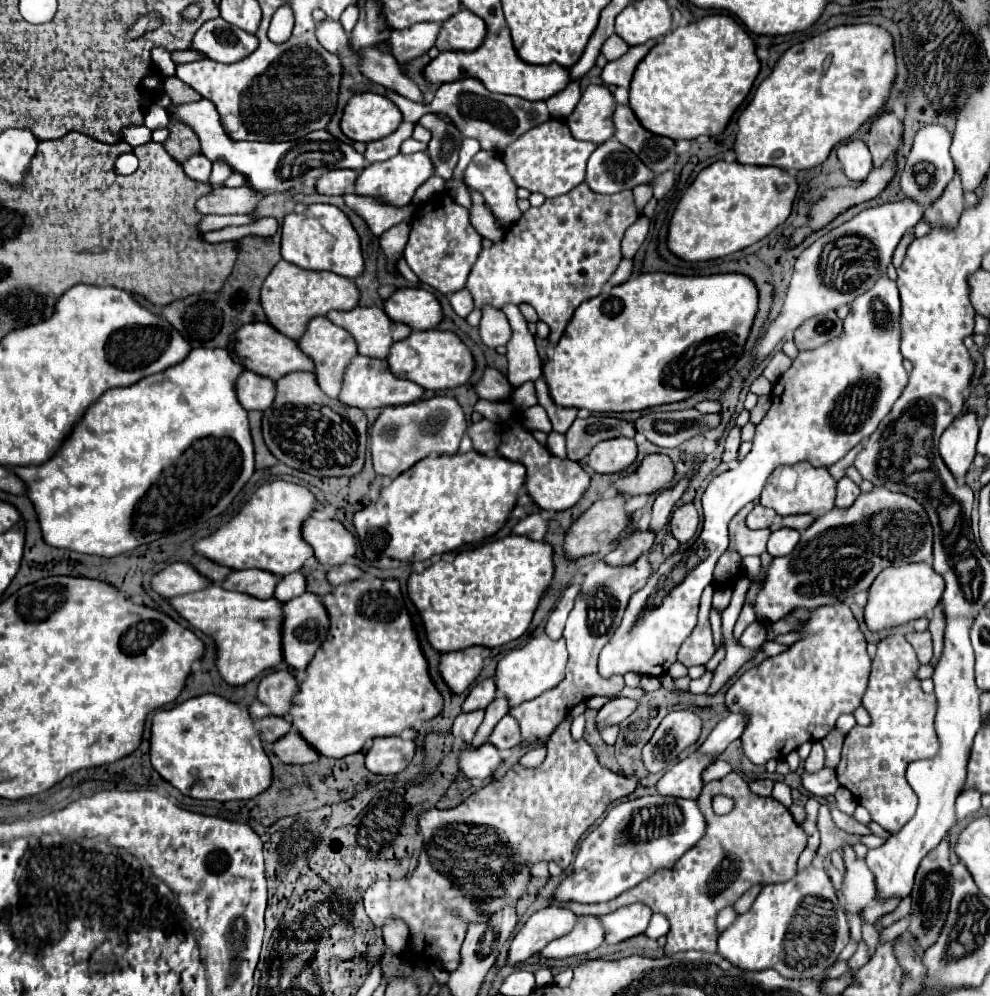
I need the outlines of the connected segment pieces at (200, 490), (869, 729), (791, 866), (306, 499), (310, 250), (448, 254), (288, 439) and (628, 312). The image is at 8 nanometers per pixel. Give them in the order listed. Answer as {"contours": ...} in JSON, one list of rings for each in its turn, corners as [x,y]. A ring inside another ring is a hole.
{"contours":[[[[196,348],[180,364],[176,364],[160,374],[142,378],[140,382],[126,386],[126,388],[112,388],[112,390],[104,392],[100,396],[100,400],[94,402],[86,410],[84,418],[76,424],[72,434],[66,438],[62,448],[52,456],[52,460],[38,464],[38,466],[14,468],[14,472],[28,484],[28,496],[36,506],[46,544],[56,546],[56,548],[70,548],[70,550],[76,550],[82,554],[110,558],[110,556],[130,552],[140,544],[154,542],[162,536],[182,532],[198,522],[206,522],[206,520],[222,514],[230,506],[234,496],[242,490],[242,486],[254,474],[254,444],[252,444],[252,434],[250,434],[248,412],[236,400],[236,380],[240,376],[240,372],[244,372],[244,366],[240,366],[240,362],[236,362],[232,358],[228,348]]],[[[892,634],[878,642],[870,682],[862,698],[862,706],[868,710],[872,722],[870,726],[854,726],[846,734],[842,760],[836,768],[840,786],[848,788],[870,812],[872,820],[890,834],[900,832],[914,816],[918,804],[916,792],[912,792],[906,780],[906,766],[914,760],[932,758],[940,750],[934,730],[936,696],[922,692],[916,676],[918,668],[916,652],[902,634]]],[[[730,772],[722,780],[708,782],[702,788],[698,804],[708,820],[708,830],[704,838],[676,862],[676,866],[656,872],[634,890],[622,892],[616,900],[602,904],[572,902],[568,908],[576,914],[610,914],[620,906],[642,902],[650,906],[652,912],[664,914],[670,922],[664,946],[666,956],[674,956],[684,950],[716,952],[716,940],[720,934],[716,928],[718,912],[724,906],[734,904],[754,884],[786,882],[794,878],[796,860],[806,848],[808,836],[804,828],[794,822],[784,804],[776,802],[772,796],[754,794],[744,776],[738,772]],[[716,794],[724,794],[734,800],[732,812],[720,816],[712,810],[712,798]]],[[[284,480],[262,484],[248,500],[248,504],[228,524],[218,528],[208,538],[200,540],[196,544],[196,550],[202,556],[234,570],[260,568],[278,576],[290,574],[294,570],[300,570],[312,556],[312,546],[300,536],[300,528],[304,526],[304,520],[310,518],[314,508],[316,496],[300,484]]],[[[310,204],[304,214],[288,214],[284,218],[282,258],[306,270],[328,270],[346,278],[358,278],[364,272],[360,236],[350,218],[332,204]]],[[[442,192],[416,208],[404,256],[420,282],[440,290],[442,294],[462,290],[480,250],[482,236],[470,224],[470,212],[462,208],[448,192]]],[[[314,372],[286,374],[280,380],[276,380],[276,390],[278,394],[274,404],[268,410],[264,410],[262,432],[266,446],[282,464],[314,476],[356,476],[362,472],[364,456],[368,450],[368,418],[360,408],[348,408],[340,402],[326,398],[324,392],[320,392],[320,386],[316,384]]],[[[648,272],[624,284],[608,286],[600,296],[580,304],[556,344],[554,356],[544,364],[542,372],[550,394],[558,406],[586,408],[590,412],[632,412],[686,400],[714,384],[736,364],[748,342],[756,306],[756,282],[740,272],[710,276]]]]}

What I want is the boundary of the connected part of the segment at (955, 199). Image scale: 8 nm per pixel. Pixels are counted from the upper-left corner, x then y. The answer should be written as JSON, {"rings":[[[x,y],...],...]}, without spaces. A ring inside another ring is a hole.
{"rings":[[[958,174],[946,186],[944,194],[924,210],[924,220],[930,228],[954,228],[958,224],[960,212],[964,210],[964,194]]]}

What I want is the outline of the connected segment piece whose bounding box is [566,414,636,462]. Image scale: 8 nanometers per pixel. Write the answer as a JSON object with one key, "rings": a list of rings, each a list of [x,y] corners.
{"rings":[[[592,414],[586,420],[578,418],[566,432],[568,458],[580,462],[582,454],[594,448],[600,440],[610,440],[618,436],[634,438],[636,436],[634,424],[628,420],[614,418],[614,416],[604,416],[604,414]]]}

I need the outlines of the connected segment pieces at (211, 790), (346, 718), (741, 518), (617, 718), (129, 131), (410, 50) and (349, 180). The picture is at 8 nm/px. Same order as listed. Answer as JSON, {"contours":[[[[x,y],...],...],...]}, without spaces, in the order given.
{"contours":[[[[202,694],[178,704],[172,710],[158,710],[152,718],[150,760],[154,770],[182,794],[198,800],[250,800],[272,784],[272,762],[262,746],[260,730],[252,730],[254,722],[246,708],[218,694]]],[[[360,578],[336,586],[322,596],[330,614],[330,634],[318,648],[314,660],[306,668],[306,680],[294,698],[288,720],[322,756],[344,758],[364,748],[366,740],[378,736],[400,736],[406,728],[420,728],[422,722],[436,718],[444,708],[444,696],[434,686],[428,670],[428,660],[420,648],[418,632],[404,604],[398,580]]],[[[746,504],[732,520],[728,526],[730,532],[730,546],[728,550],[738,552],[742,558],[750,554],[762,554],[766,552],[766,542],[770,536],[770,530],[750,530],[746,526],[746,516],[754,508],[754,504]]],[[[612,698],[610,702],[606,702],[596,716],[596,730],[602,732],[606,726],[614,726],[620,724],[622,720],[626,720],[634,710],[636,710],[638,702],[630,700],[630,698]]],[[[132,126],[132,128],[126,128],[122,132],[124,140],[130,144],[130,146],[140,146],[140,144],[148,144],[152,142],[152,130],[148,130],[146,126]]],[[[420,22],[402,30],[392,30],[392,36],[388,42],[394,50],[396,60],[408,62],[410,58],[416,58],[428,52],[440,34],[440,28],[442,26],[438,22]]],[[[330,170],[318,178],[316,190],[326,196],[334,196],[334,194],[342,196],[342,194],[354,192],[356,176],[358,176],[356,170]]]]}

